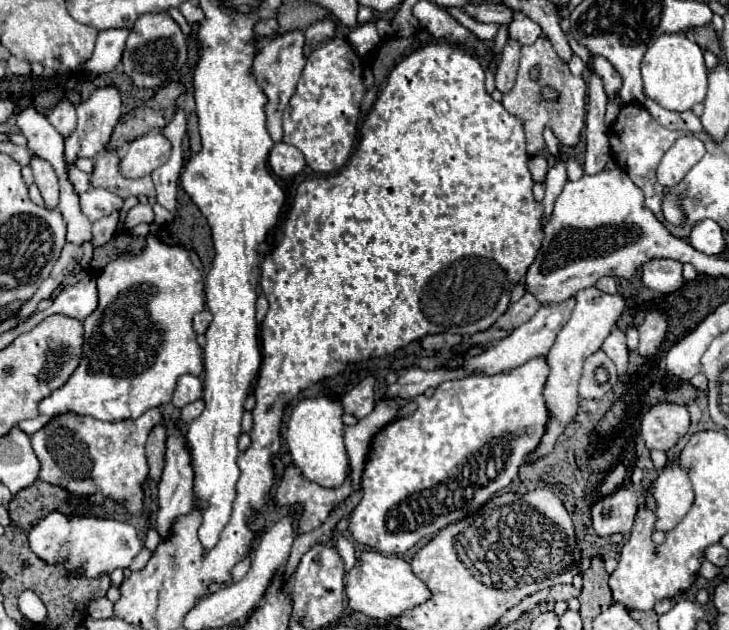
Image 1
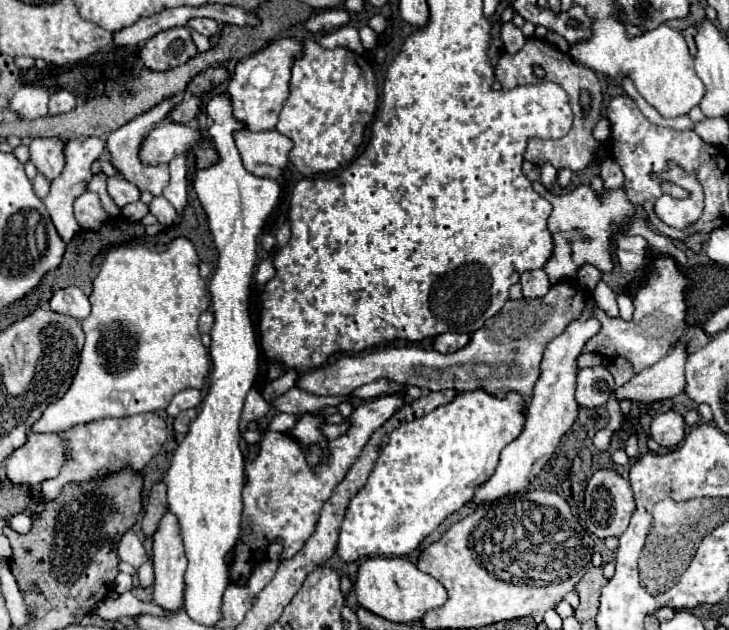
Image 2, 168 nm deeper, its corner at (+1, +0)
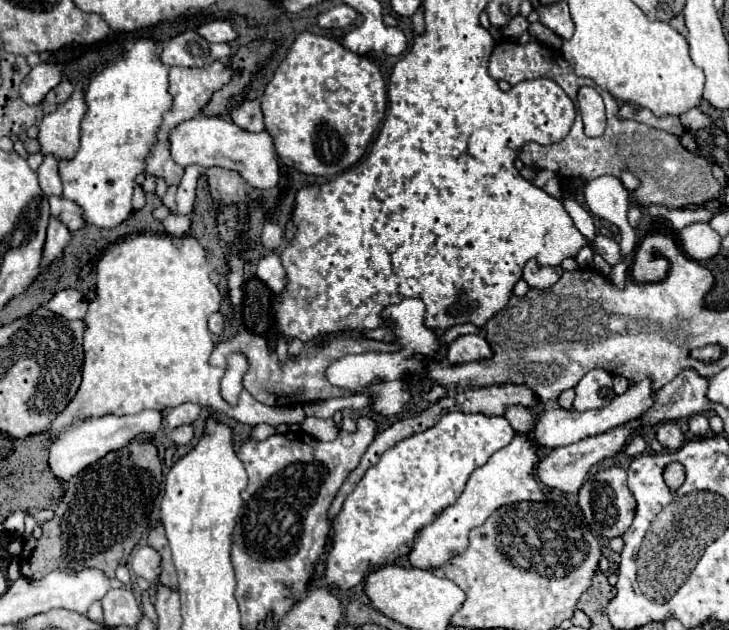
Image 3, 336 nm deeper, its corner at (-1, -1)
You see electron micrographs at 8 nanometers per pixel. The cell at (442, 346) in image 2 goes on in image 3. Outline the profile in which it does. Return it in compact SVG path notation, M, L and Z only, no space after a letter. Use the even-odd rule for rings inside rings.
M460 335L454 343L450 343L446 359L450 363L468 363L484 357L492 357L490 345L482 335Z

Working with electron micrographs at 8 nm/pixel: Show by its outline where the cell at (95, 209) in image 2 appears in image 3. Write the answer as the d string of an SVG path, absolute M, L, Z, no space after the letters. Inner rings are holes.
M48 197L48 199L50 199L52 215L58 217L64 225L68 225L70 231L76 231L84 225L84 211L80 211L80 207L76 207L76 203L62 199L62 197Z

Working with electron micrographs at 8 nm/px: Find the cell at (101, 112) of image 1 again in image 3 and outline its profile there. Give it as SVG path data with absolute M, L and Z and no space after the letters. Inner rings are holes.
M52 217L50 225L48 225L48 233L46 233L46 247L44 247L44 257L42 263L48 265L52 263L68 245L72 231L68 231L68 227L64 227L64 223L60 223L60 219Z

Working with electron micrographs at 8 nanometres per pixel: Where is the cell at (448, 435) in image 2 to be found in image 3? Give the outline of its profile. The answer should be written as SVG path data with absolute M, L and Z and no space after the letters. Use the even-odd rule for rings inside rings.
M446 413L440 421L408 439L402 439L392 449L384 451L380 461L366 471L356 489L346 497L340 515L334 521L334 539L332 549L326 559L326 581L328 585L336 585L340 589L350 589L358 585L366 573L374 567L388 565L400 557L406 557L416 541L416 535L432 523L432 519L444 509L456 503L460 493L464 491L464 483L468 483L468 475L476 467L482 467L496 451L506 447L514 439L516 431L502 415L486 417L484 413Z

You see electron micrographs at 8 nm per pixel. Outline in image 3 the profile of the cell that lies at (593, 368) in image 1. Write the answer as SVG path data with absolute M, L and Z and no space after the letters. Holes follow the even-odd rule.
M600 369L588 371L588 375L584 375L574 389L576 389L576 399L574 399L576 411L606 407L616 397L612 389L612 375Z

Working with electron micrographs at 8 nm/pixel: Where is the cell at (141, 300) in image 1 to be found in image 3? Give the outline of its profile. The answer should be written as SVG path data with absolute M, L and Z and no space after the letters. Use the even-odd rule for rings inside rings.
M142 233L142 235L132 235L132 237L126 237L118 243L114 243L100 259L98 263L98 279L96 279L96 299L88 305L88 313L86 317L82 319L86 329L84 329L84 367L82 367L82 385L76 393L76 397L72 399L72 403L68 403L68 407L52 421L52 425L48 427L48 431L52 431L52 435L60 433L60 431L66 431L68 427L88 419L88 417L100 417L100 415L108 415L108 413L114 413L114 415L132 415L132 413L140 413L140 411L146 411L146 409L156 409L156 411L164 411L164 409L172 409L180 403L186 403L186 401L192 401L192 403L198 403L202 407L210 407L214 411L220 411L240 423L248 423L248 425L260 425L260 423L268 423L272 427L278 427L282 423L302 423L304 421L304 411L302 411L302 405L288 405L288 407L268 407L268 405L262 405L258 403L256 399L252 399L252 395L244 389L240 399L238 399L238 405L236 407L230 407L222 397L220 397L220 379L224 375L224 369L220 367L212 367L208 363L210 359L210 353L214 349L214 343L210 339L210 331L208 331L208 317L220 309L220 303L222 303L222 293L220 289L210 281L208 273L210 273L210 267L208 267L208 261L204 257L204 249L200 247L200 243L186 235L182 239L182 245L176 247L172 243L172 239L168 235L158 235L158 233Z

